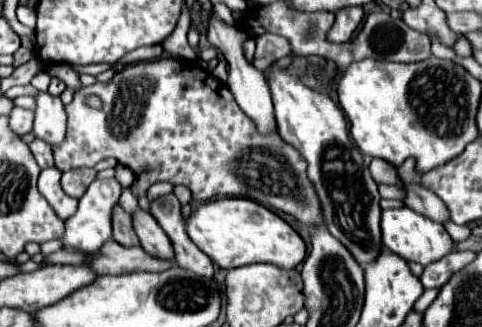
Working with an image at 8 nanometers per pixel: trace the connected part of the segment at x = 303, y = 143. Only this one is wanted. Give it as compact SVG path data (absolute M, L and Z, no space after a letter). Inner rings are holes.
M271 64L265 72L271 90L275 120L283 140L293 144L309 162L309 176L321 198L327 230L353 254L365 268L383 248L381 244L381 206L377 184L363 162L359 148L353 144L341 108L323 92L307 88L295 74Z

